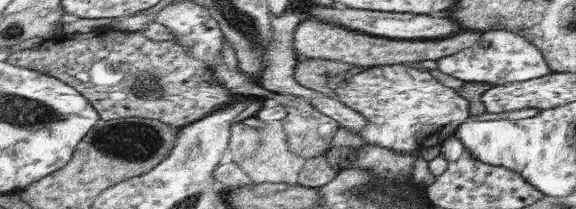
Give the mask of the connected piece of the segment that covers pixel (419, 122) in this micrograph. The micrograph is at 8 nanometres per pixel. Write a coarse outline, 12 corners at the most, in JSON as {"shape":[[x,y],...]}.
{"shape":[[402,64],[334,92],[366,144],[413,154],[456,134],[467,99]]}

